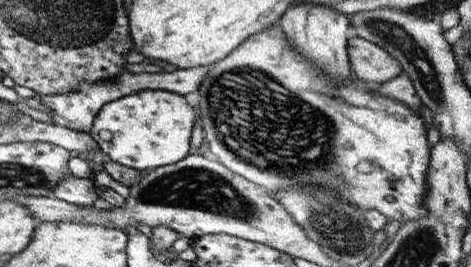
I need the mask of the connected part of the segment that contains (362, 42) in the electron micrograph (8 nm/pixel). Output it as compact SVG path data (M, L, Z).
M356 35L350 36L346 51L352 77L358 82L381 84L402 73L402 67L384 49Z

